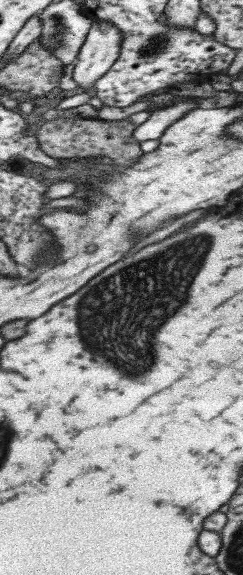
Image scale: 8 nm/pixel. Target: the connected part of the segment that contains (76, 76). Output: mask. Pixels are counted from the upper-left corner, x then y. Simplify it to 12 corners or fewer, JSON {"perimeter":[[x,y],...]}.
{"perimeter":[[91,21],[72,68],[82,88],[118,58],[112,23]]}

